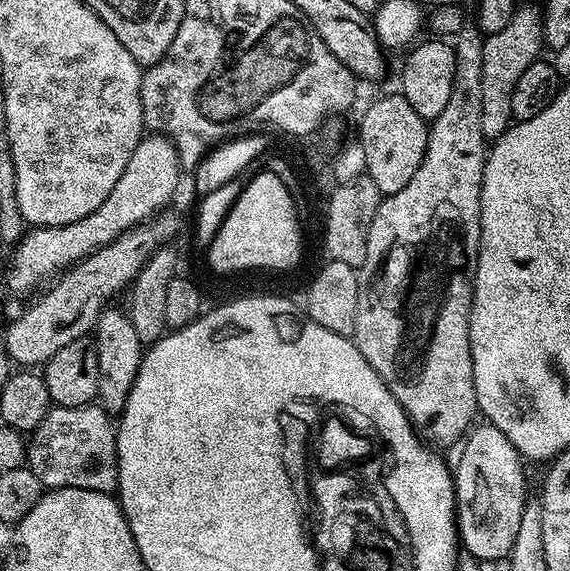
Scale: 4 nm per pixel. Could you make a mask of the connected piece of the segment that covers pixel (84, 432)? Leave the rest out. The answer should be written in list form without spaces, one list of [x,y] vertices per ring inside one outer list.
[[[99,404],[49,409],[42,423],[32,430],[30,440],[26,445],[26,465],[38,475],[45,490],[82,487],[82,491],[117,492],[116,425]]]

